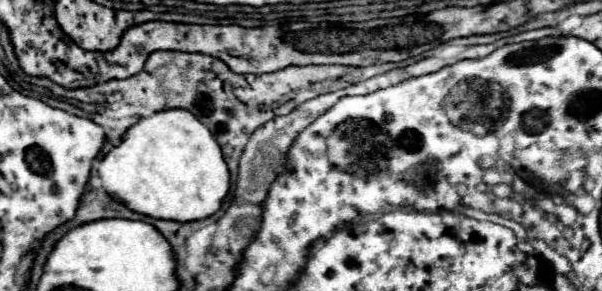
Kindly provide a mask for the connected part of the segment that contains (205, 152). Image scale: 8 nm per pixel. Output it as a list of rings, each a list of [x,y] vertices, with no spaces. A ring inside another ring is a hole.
[[[160,110],[152,116],[140,118],[122,134],[120,144],[100,160],[98,174],[104,190],[126,208],[150,218],[176,222],[192,222],[212,216],[230,190],[230,172],[216,138],[188,110]]]

